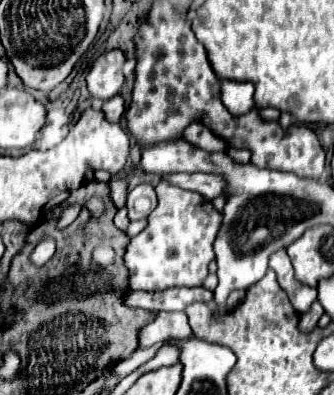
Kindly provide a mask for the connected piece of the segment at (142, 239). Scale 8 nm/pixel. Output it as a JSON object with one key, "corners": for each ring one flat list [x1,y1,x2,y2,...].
{"corners":[[161,181,155,191,159,203,147,217,147,227,131,239,125,253,131,289,163,291,169,287,201,285,209,275,209,263,215,259,213,241,221,229,223,213,199,193,167,185,167,181]]}

